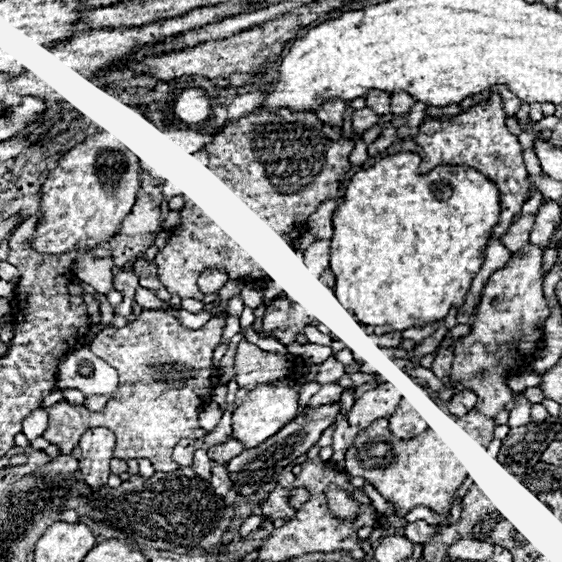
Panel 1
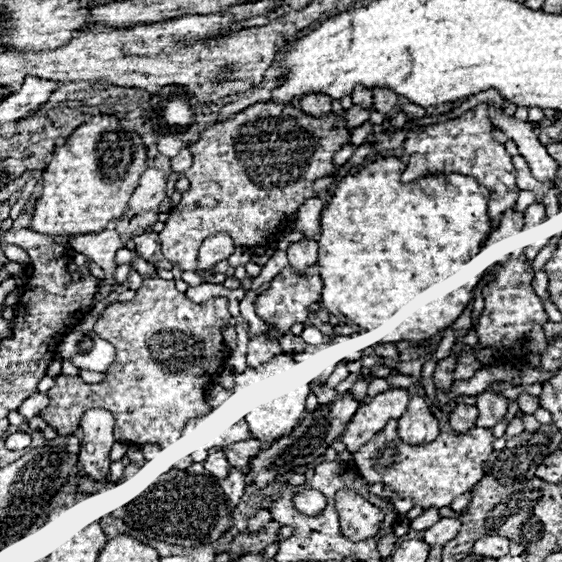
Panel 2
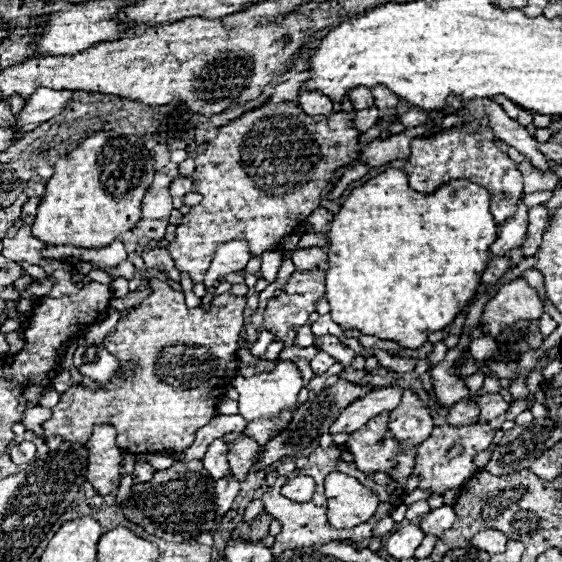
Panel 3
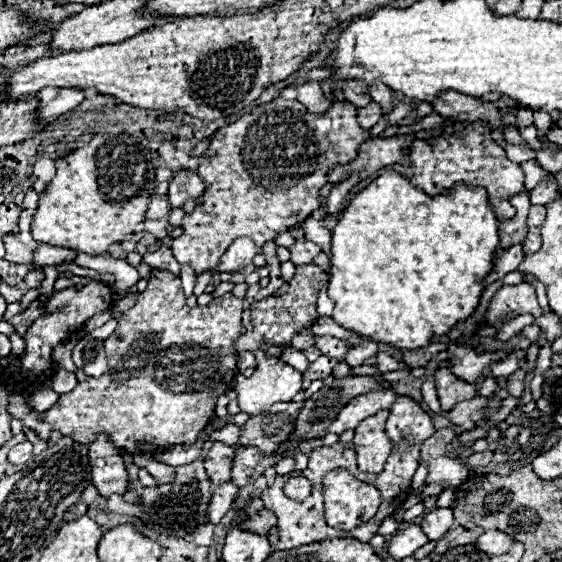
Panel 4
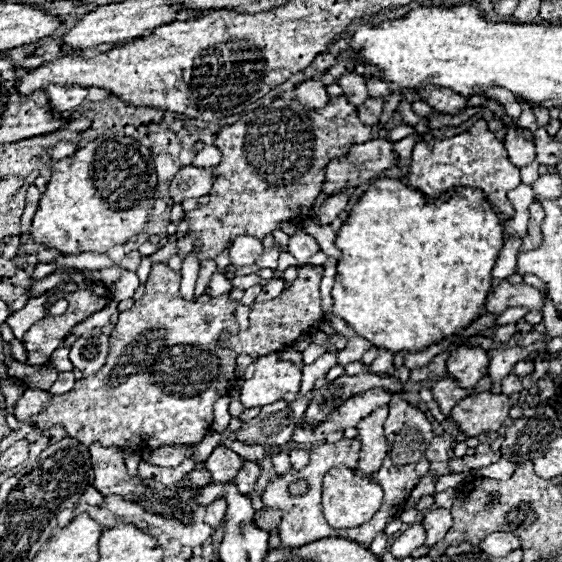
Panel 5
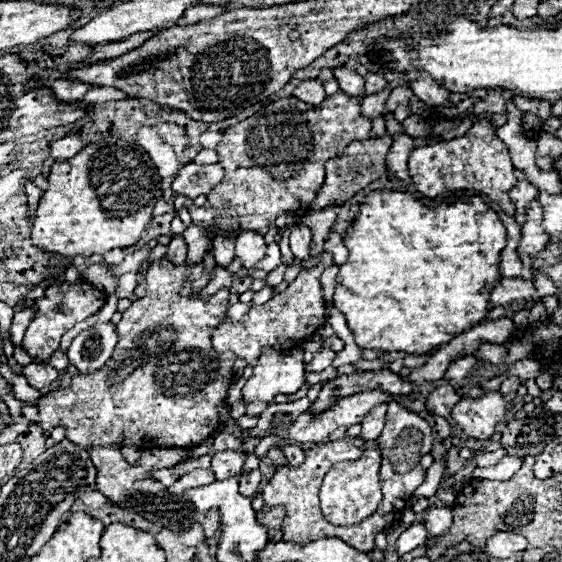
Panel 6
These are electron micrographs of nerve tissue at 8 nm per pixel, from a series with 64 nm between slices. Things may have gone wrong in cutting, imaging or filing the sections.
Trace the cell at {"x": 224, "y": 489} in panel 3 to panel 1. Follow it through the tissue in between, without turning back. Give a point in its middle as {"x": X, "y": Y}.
{"x": 219, "y": 481}

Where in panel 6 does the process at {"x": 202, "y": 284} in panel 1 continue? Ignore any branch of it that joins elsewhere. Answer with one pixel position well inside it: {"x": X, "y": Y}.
{"x": 249, "y": 248}

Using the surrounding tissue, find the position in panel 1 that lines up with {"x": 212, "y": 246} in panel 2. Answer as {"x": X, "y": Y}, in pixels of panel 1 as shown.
{"x": 210, "y": 272}

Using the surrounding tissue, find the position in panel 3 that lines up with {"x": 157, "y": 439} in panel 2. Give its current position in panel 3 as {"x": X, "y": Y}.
{"x": 162, "y": 447}

